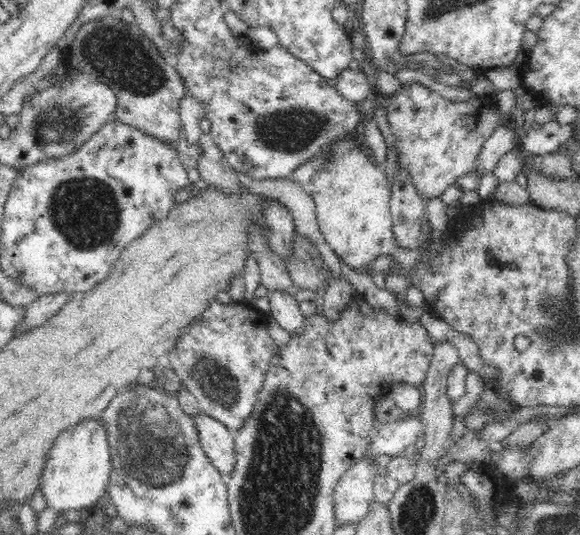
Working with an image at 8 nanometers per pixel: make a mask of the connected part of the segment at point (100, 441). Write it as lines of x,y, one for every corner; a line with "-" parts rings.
100,418
85,419
81,424
64,430
47,452
39,492
46,498
46,506
55,509
58,514
66,514
72,510
85,514
108,492
110,472
111,453
107,429

